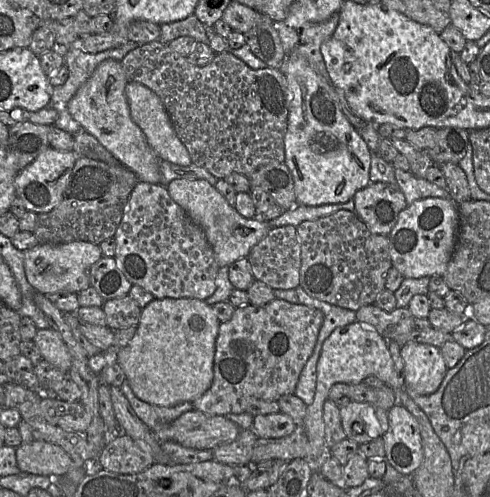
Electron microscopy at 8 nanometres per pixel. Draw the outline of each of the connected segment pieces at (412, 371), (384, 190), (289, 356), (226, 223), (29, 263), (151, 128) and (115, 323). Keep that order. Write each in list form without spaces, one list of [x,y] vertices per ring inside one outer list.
[[[409,342],[400,353],[405,365],[405,387],[420,395],[436,392],[448,370],[440,348]]]
[[[371,182],[358,190],[353,199],[355,213],[375,234],[388,236],[398,216],[407,206],[396,183]]]
[[[279,299],[262,306],[237,307],[232,318],[219,326],[213,381],[210,388],[192,402],[193,410],[209,415],[241,414],[257,400],[277,401],[283,395],[294,394],[323,320],[320,310]]]
[[[175,179],[166,188],[173,201],[202,229],[220,268],[247,257],[250,250],[273,228],[269,221],[241,216],[214,186],[203,179]]]
[[[73,241],[60,244],[38,244],[23,251],[24,268],[28,282],[36,292],[52,294],[57,292],[79,293],[90,285],[89,270],[103,255],[98,244],[87,241]]]
[[[129,82],[126,85],[125,94],[128,100],[131,118],[142,130],[147,143],[160,160],[180,166],[191,165],[192,162],[189,153],[177,136],[159,96],[151,89],[137,82]]]
[[[129,295],[105,300],[102,308],[112,330],[137,326],[140,321],[142,308]]]

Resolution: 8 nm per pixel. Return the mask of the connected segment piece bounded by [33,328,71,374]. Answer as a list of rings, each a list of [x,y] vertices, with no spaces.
[[[52,328],[38,329],[33,341],[44,360],[67,374],[71,367],[71,355],[57,331]]]

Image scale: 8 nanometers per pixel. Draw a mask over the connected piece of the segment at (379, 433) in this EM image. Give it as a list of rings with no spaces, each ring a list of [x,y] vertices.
[[[355,401],[340,407],[346,438],[359,445],[382,438],[389,428],[388,411],[370,403]]]

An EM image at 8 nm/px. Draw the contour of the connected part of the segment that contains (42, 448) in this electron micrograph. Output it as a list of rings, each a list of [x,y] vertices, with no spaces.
[[[35,439],[16,447],[16,463],[21,472],[49,477],[61,477],[72,466],[70,456],[60,446]]]

